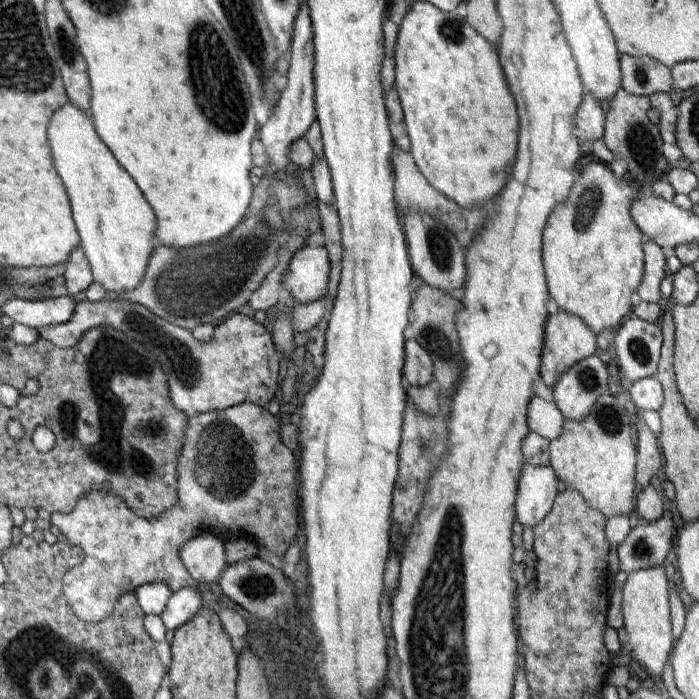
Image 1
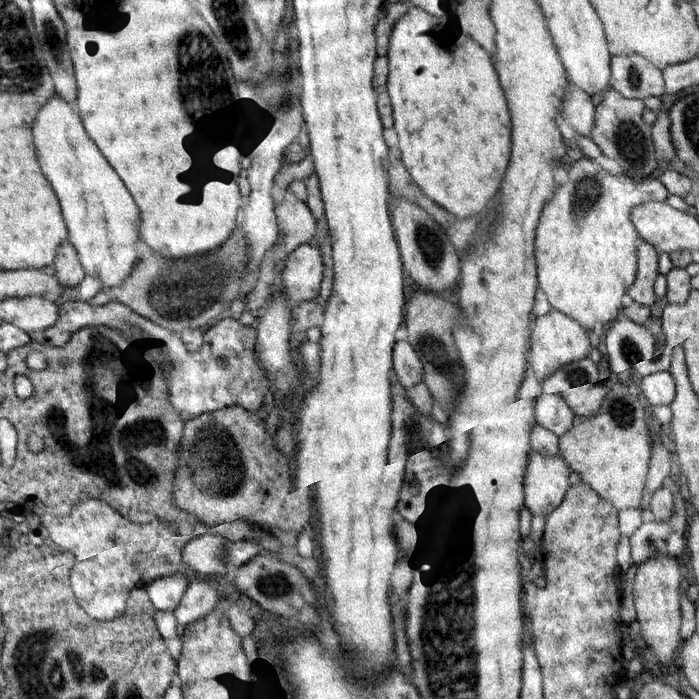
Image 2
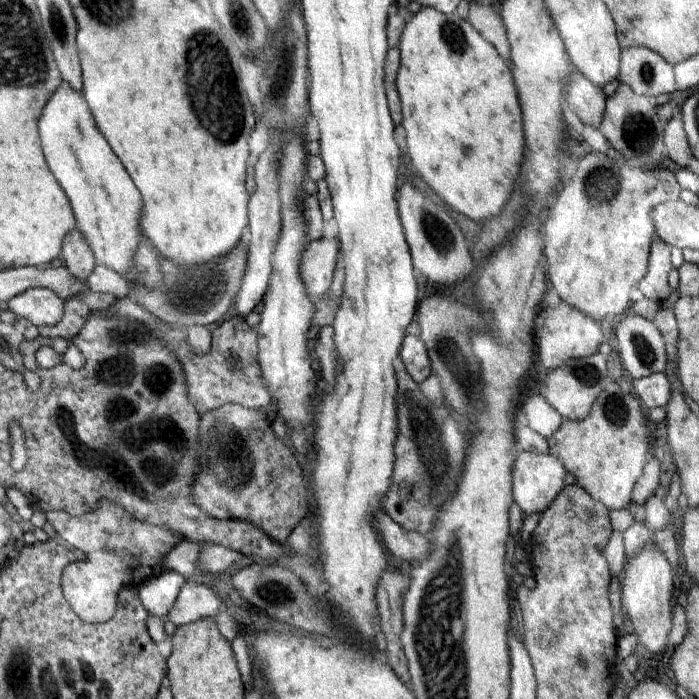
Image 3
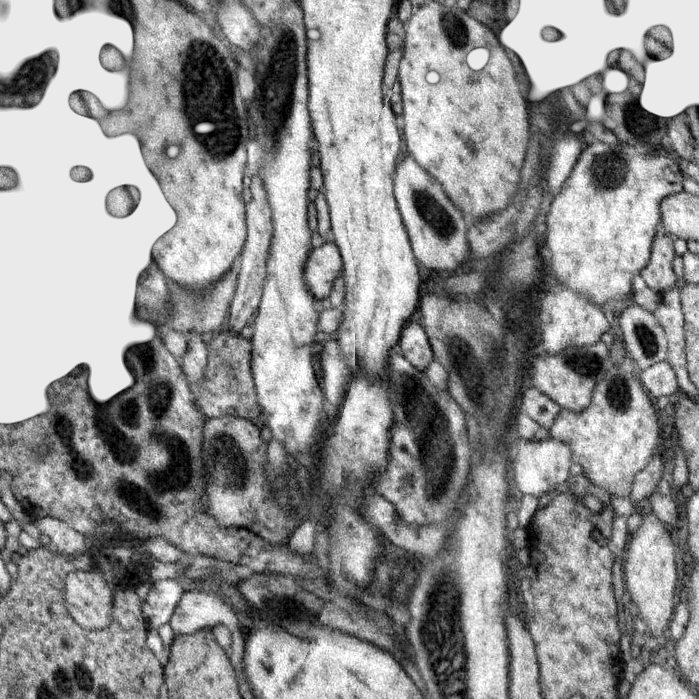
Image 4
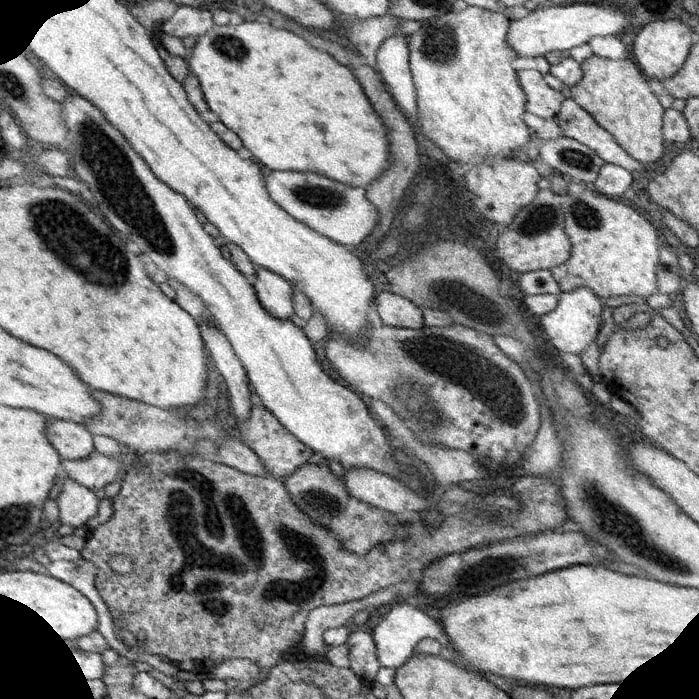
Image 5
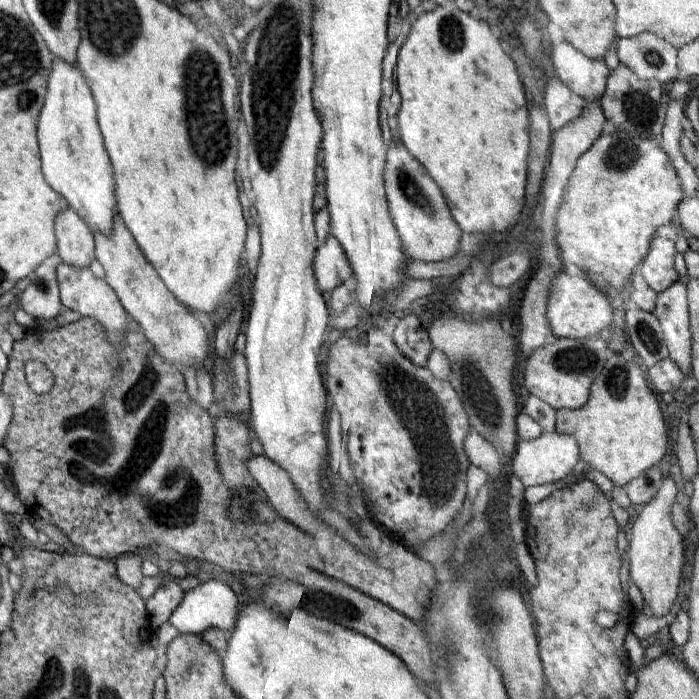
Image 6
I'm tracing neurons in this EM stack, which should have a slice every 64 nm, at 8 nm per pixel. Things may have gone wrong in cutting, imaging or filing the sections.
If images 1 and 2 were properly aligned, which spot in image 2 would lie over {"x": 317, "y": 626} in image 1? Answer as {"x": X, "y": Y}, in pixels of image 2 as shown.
{"x": 327, "y": 623}

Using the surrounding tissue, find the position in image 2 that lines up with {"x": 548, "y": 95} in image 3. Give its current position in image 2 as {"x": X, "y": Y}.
{"x": 538, "y": 98}

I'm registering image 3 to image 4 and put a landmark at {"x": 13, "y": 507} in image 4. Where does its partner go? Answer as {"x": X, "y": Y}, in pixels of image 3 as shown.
{"x": 15, "y": 498}

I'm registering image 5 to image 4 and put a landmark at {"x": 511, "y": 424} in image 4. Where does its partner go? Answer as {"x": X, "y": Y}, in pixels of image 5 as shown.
{"x": 526, "y": 312}

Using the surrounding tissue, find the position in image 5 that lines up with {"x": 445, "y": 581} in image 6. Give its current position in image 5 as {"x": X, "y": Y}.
{"x": 575, "y": 475}

